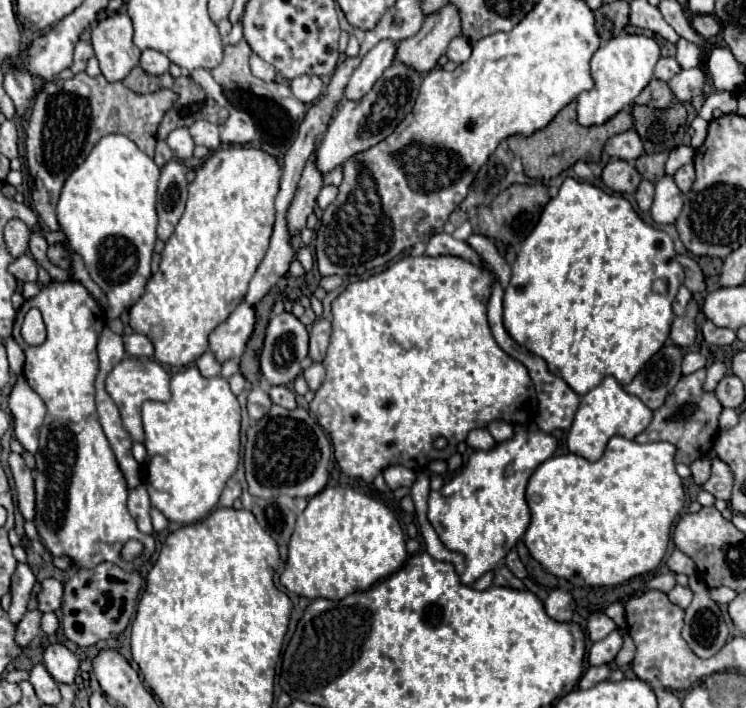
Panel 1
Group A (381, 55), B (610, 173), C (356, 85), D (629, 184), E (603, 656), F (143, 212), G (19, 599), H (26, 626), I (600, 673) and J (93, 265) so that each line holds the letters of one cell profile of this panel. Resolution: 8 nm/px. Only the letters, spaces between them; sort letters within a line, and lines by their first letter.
A C
B D
E
F J
G
H
I

